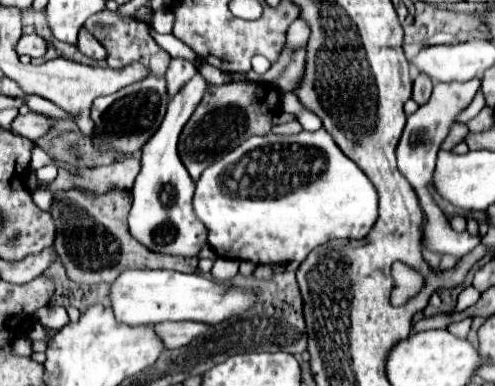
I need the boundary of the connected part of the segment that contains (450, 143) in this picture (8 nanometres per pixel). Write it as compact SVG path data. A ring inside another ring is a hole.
M455 123L453 125L453 129L451 129L451 133L447 135L447 139L443 141L443 145L441 145L441 149L453 149L457 143L461 143L465 137L467 137L467 127L463 125L463 123Z

